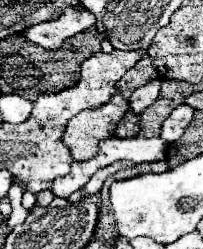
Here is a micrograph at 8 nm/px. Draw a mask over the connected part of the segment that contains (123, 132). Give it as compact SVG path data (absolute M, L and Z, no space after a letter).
M128 113L118 125L116 125L116 135L118 137L136 137L140 133L140 115Z

